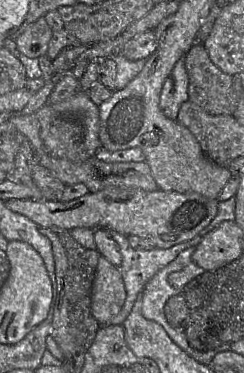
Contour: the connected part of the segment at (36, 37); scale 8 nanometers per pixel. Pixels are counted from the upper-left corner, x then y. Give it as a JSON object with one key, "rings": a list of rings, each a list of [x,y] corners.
{"rings":[[[43,16],[26,28],[16,39],[16,44],[23,55],[29,58],[39,58],[47,55],[52,36],[53,30]]]}

